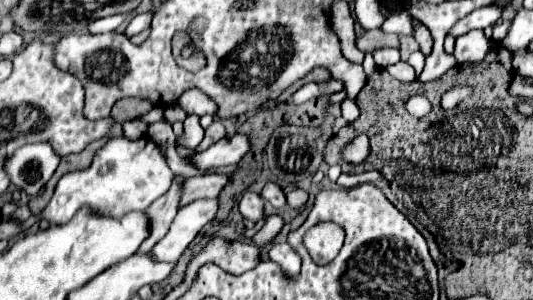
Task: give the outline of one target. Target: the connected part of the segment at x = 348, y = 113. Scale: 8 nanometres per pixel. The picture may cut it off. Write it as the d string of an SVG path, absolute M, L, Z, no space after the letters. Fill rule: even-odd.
M347 98L343 104L341 104L341 110L343 110L343 118L347 120L347 122L355 122L357 118L359 118L359 108L357 108L357 104L355 104L355 100L351 100L351 98Z

